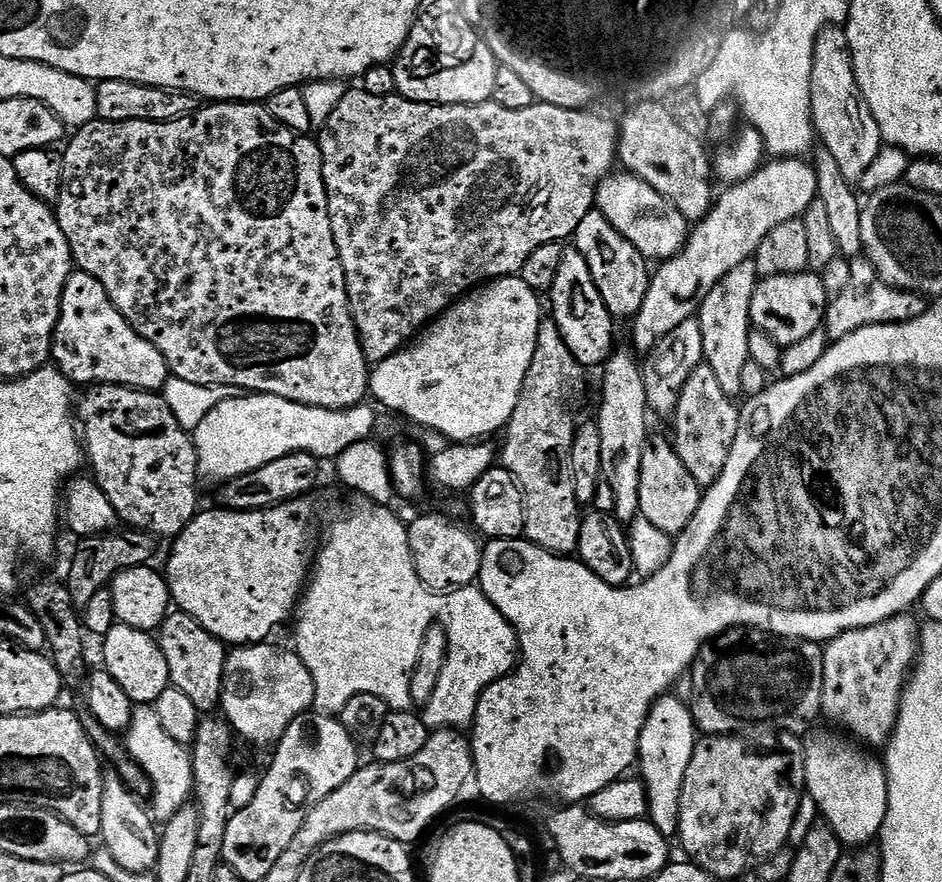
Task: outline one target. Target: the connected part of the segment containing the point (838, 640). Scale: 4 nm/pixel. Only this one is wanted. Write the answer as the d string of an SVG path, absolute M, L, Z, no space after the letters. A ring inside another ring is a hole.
M901 614L874 626L855 628L827 641L822 651L824 677L820 710L823 719L833 720L837 729L845 728L840 730L861 745L883 749L896 728L900 695L918 655L915 618L912 614Z

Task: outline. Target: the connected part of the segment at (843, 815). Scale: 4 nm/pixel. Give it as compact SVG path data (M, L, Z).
M816 732L803 741L804 745L804 782L807 795L814 798L817 813L823 823L834 830L834 834L844 846L868 846L879 837L880 828L888 813L888 774L884 765L876 760L859 743L832 732Z

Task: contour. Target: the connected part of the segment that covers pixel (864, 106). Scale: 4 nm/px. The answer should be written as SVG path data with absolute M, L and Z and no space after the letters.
M829 26L818 34L814 46L814 66L810 74L810 98L812 99L812 127L819 143L838 162L838 170L850 182L864 179L870 162L878 158L882 141L878 122L870 114L870 106L864 101L854 74L852 55L848 49L848 34L843 27Z

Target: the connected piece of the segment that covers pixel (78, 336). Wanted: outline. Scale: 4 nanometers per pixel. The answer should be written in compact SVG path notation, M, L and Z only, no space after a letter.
M79 270L73 271L60 299L60 317L52 339L51 363L76 386L121 384L124 388L137 388L139 392L159 393L160 387L170 380L166 358L162 358L162 354L154 346L150 346L146 338L137 334L130 322L126 322L126 318L122 318L120 311L110 302L102 282Z

